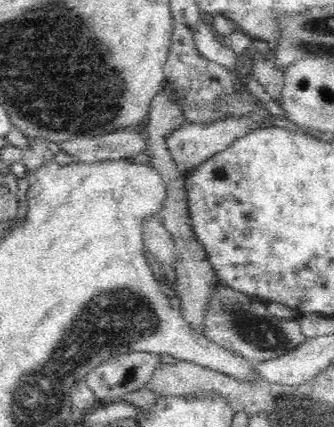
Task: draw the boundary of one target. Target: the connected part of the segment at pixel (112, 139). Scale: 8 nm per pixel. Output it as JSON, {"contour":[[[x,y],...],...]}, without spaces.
{"contour":[[[125,127],[96,137],[75,137],[59,145],[59,150],[86,163],[129,159],[145,152],[147,134],[143,128]]]}

